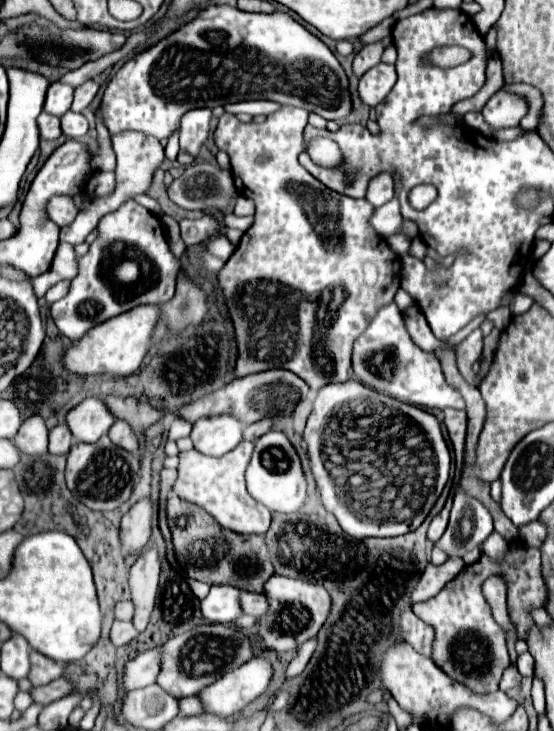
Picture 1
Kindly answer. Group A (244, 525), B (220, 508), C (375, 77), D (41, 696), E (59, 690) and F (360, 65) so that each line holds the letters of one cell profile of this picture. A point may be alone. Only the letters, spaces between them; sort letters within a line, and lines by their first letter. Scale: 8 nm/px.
A B
C
D E
F

